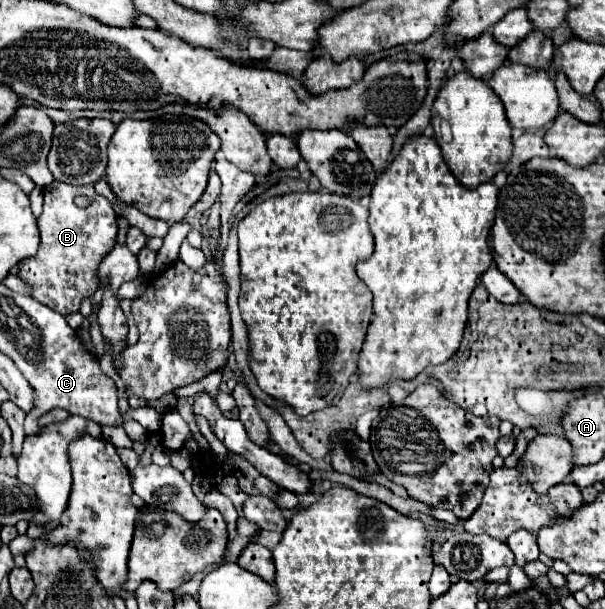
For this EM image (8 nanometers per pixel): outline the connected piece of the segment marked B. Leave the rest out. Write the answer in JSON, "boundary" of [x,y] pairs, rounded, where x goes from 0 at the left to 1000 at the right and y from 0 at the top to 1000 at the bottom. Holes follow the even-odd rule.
{"boundary":[[[88,297],[71,310],[71,350],[61,360],[68,379],[68,406],[51,422],[31,432],[31,458],[48,468],[51,488],[84,504],[101,517],[127,514],[140,488],[154,488],[164,471],[160,438],[170,419],[187,406],[193,389],[193,356],[183,333],[160,320],[154,304],[121,307]],[[121,323],[150,323],[150,337],[131,343]]]}

